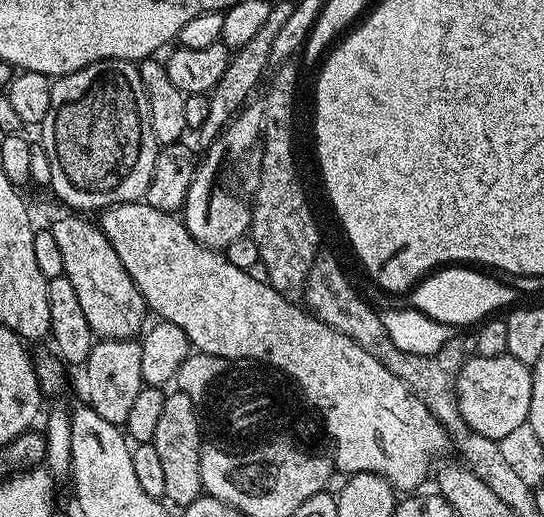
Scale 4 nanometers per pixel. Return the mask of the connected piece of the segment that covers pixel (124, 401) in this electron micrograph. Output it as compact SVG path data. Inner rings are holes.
M96 339L89 350L89 358L81 365L83 381L79 392L84 396L86 407L92 408L110 424L126 425L129 410L137 394L145 387L141 374L141 344L138 339L105 340Z

